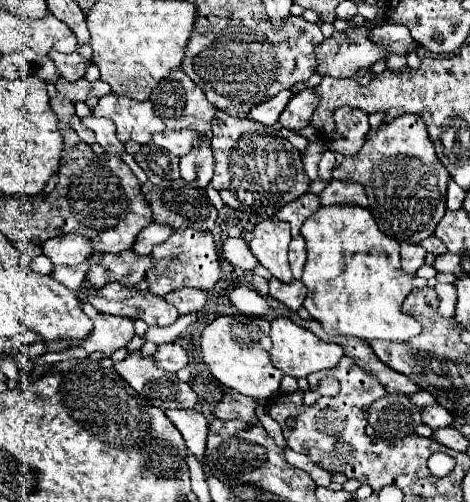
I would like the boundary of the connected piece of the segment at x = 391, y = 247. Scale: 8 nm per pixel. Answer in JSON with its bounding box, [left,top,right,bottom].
[300,205,422,341]

